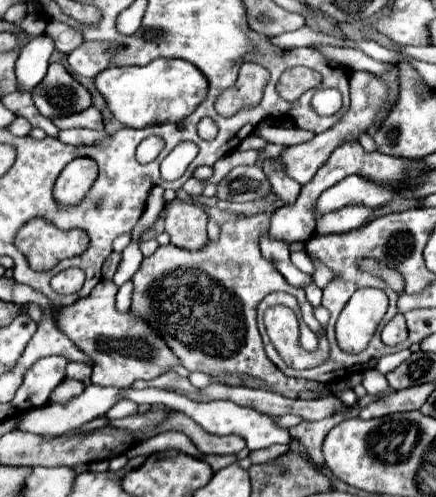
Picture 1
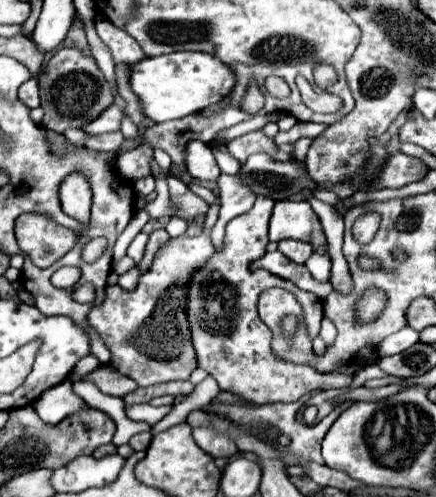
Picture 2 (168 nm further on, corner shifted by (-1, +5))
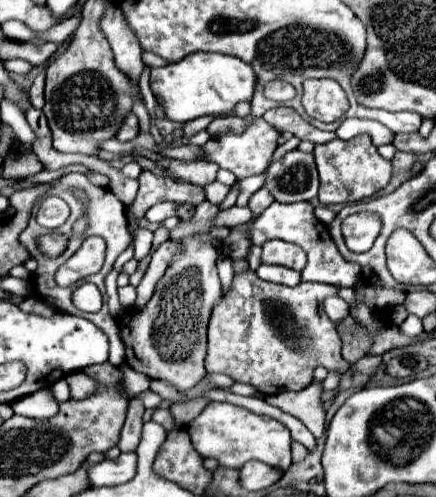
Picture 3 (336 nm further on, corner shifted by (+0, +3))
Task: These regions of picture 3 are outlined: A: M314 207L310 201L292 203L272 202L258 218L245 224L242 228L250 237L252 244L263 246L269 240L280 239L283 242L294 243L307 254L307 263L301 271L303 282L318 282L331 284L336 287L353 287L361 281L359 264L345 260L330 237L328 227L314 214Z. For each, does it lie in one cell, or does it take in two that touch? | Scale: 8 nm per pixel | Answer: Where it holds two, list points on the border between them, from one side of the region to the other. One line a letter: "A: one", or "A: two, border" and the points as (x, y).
A: one

